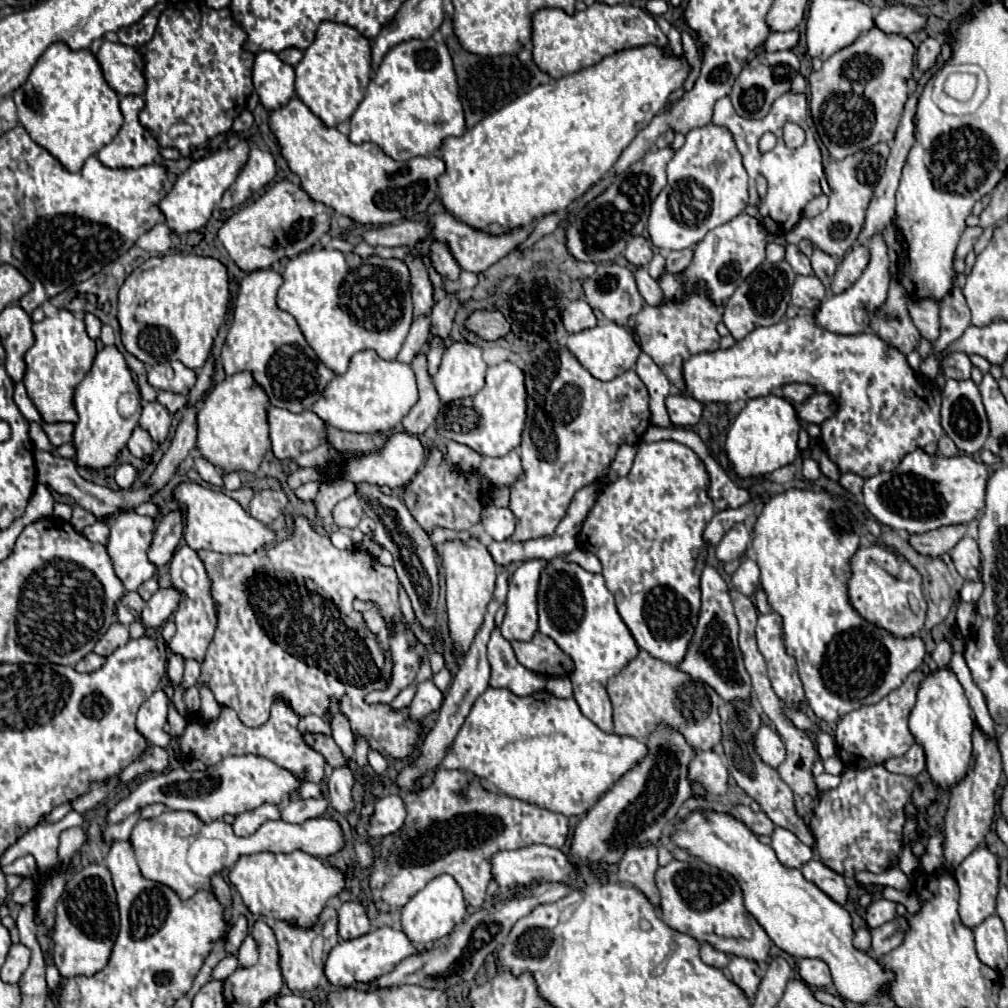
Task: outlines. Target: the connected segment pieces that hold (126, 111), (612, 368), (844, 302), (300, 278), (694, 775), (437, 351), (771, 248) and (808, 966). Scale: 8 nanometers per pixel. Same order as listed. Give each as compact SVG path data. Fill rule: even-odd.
M123 96L121 112L125 122L119 134L101 148L99 160L107 168L139 168L153 164L159 156L157 140L139 124L139 112L143 110L145 100L141 96Z
M607 322L605 326L595 326L589 330L581 330L567 336L569 352L597 378L597 380L613 380L625 370L635 368L635 360L639 356L639 346L635 344L631 332L623 326Z
M881 234L869 240L869 250L871 250L871 262L867 270L863 272L863 276L849 290L835 294L831 298L825 298L821 302L819 312L817 312L817 324L821 324L825 330L835 332L835 334L861 334L869 330L871 312L885 304L887 288L889 288L889 256L887 256L887 246Z
M339 250L301 252L285 266L283 286L277 292L277 306L297 320L307 344L315 350L317 358L335 374L345 372L349 358L359 350L375 350L383 360L395 360L413 322L409 268L403 260L397 258L361 258L355 252L343 254Z
M713 750L699 752L693 760L693 764L689 764L689 780L691 782L699 780L711 794L727 792L727 776L729 776L729 772L727 772L725 764Z
M431 340L431 348L427 352L427 362L429 362L429 374L433 376L433 372L437 372L439 364L441 364L441 356L443 356L445 348L439 340Z
M771 242L767 246L767 262L781 262L785 258L785 246Z
M819 958L799 960L799 974L809 986L817 986L817 988L825 988L825 986L829 986L833 982L829 966Z

